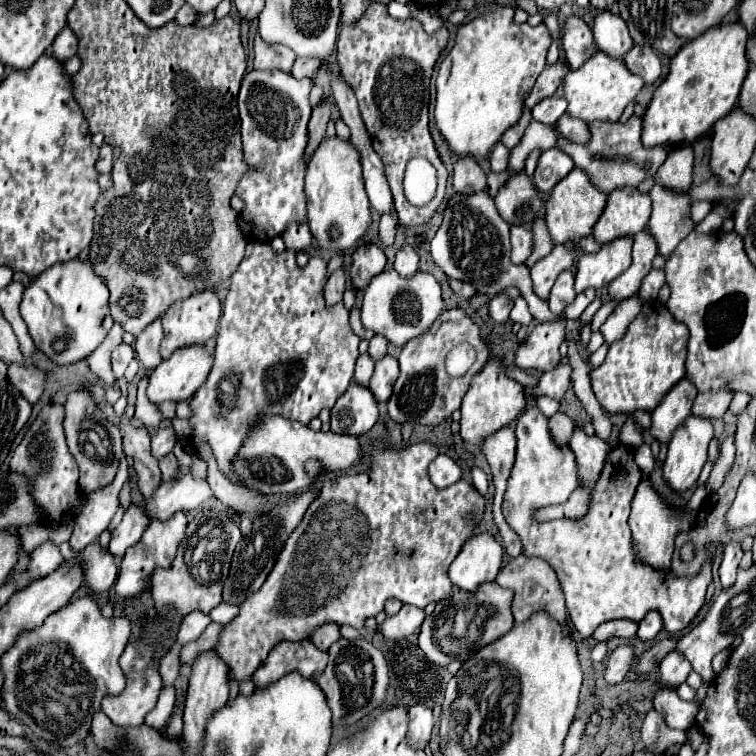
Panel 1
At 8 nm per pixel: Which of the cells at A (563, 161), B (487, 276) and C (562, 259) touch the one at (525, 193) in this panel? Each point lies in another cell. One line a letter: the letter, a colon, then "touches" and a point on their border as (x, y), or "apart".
A: touches (535, 185)
B: touches (499, 213)
C: apart

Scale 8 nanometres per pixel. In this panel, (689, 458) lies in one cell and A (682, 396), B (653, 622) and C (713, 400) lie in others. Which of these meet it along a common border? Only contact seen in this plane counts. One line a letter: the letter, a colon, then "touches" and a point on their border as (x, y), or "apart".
A: touches (675, 429)
B: apart
C: touches (700, 417)

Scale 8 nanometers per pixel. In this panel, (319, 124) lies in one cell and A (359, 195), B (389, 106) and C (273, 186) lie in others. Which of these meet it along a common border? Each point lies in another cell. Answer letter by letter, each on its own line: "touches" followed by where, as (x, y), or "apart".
A: touches (314, 150)
B: apart
C: touches (307, 136)

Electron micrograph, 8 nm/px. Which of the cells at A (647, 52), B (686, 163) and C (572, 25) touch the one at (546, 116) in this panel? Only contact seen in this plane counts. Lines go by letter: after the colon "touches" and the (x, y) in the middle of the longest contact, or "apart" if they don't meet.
A: apart
B: apart
C: apart

